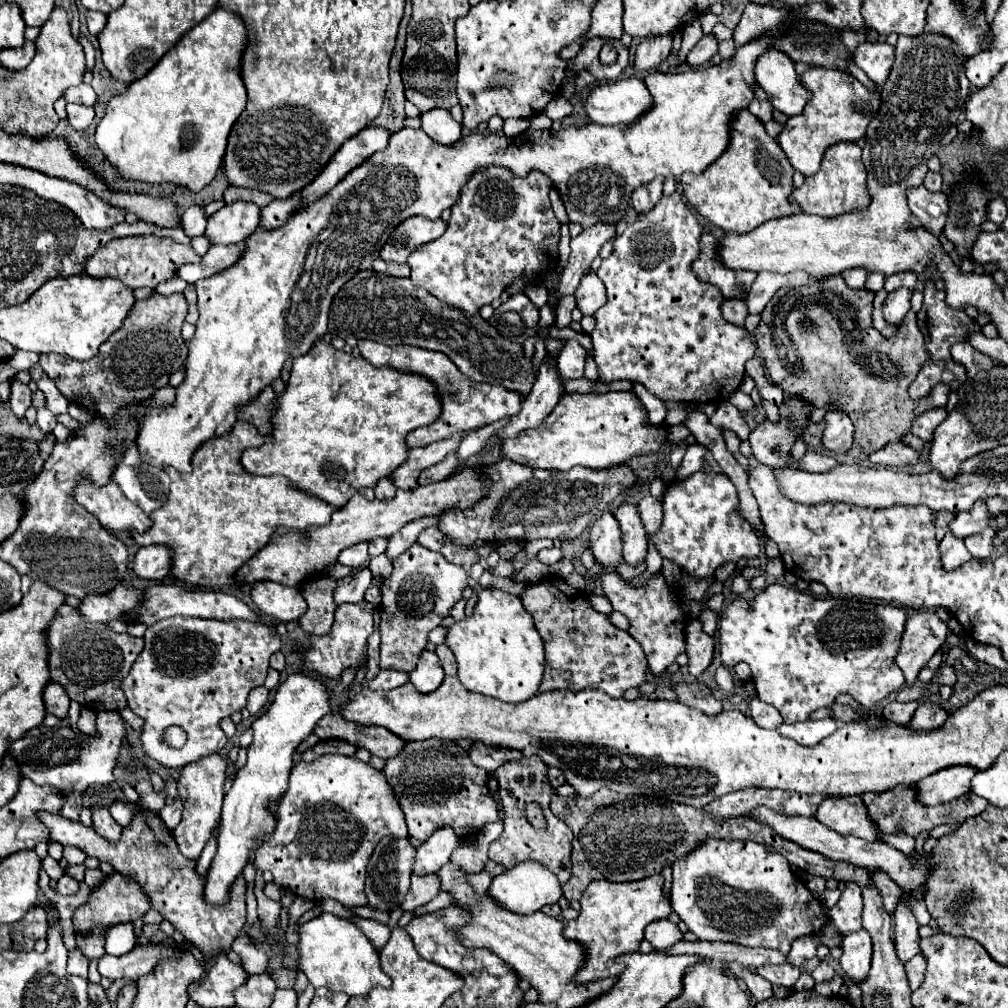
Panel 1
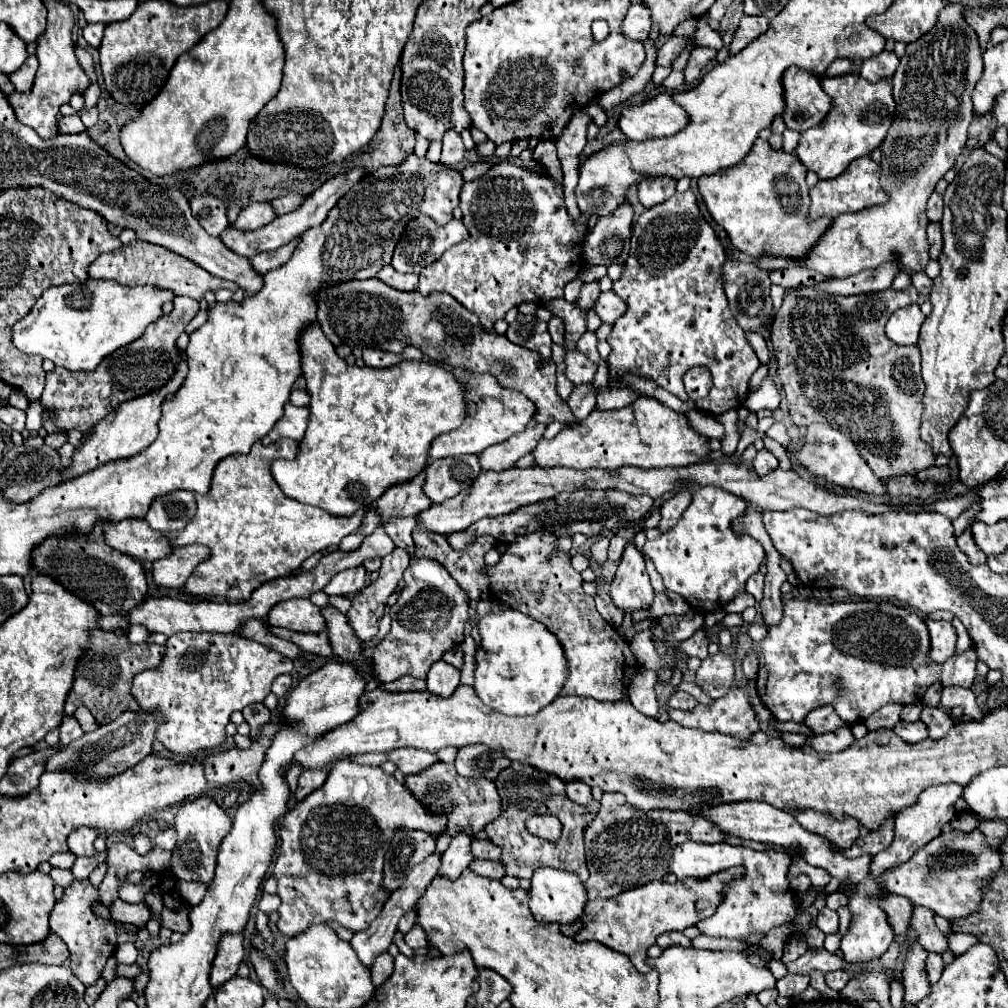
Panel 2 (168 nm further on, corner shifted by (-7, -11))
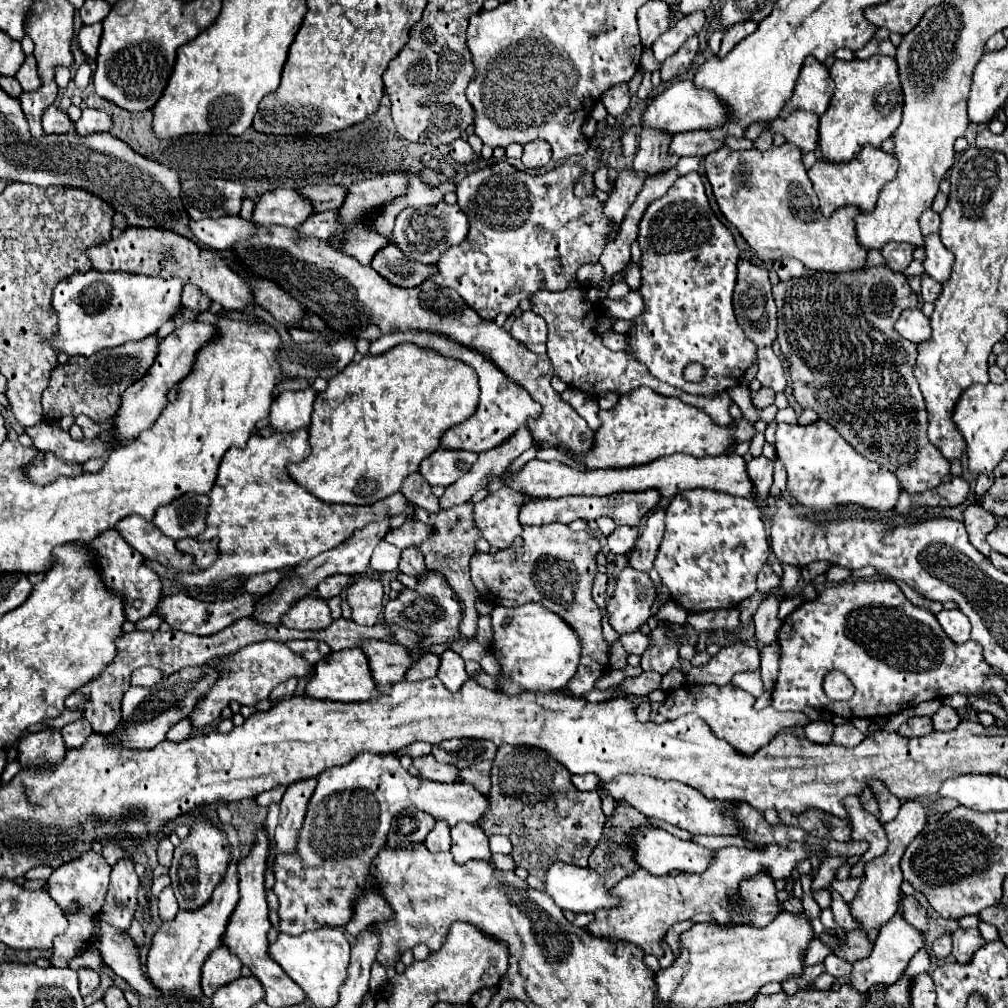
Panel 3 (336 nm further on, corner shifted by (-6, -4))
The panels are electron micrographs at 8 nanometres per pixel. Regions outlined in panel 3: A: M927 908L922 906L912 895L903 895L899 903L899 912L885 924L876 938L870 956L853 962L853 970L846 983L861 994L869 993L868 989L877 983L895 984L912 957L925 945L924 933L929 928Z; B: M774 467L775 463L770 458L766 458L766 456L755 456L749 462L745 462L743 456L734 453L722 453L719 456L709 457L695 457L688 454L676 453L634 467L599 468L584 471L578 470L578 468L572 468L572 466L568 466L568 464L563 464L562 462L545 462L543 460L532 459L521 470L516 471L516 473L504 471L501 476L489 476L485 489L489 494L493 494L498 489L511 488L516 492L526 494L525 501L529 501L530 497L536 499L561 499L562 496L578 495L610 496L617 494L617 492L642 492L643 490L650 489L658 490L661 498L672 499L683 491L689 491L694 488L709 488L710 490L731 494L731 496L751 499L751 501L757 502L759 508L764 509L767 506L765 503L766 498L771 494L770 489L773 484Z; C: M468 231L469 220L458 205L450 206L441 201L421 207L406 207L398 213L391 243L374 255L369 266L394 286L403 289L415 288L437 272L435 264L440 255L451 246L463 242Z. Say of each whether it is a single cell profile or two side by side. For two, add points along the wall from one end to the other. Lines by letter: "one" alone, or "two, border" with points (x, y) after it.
A: two, border (900, 910), (902, 917), (923, 933)
B: two, border (747, 462), (747, 475), (754, 486), (755, 500)
C: two, border (391, 243), (394, 243), (412, 259), (434, 265)

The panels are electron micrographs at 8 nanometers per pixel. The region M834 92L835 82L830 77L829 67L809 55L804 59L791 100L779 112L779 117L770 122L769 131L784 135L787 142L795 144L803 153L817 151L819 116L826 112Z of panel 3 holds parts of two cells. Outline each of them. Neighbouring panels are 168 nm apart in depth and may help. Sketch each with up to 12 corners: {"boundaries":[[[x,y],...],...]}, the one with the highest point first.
{"boundaries":[[[809,55],[792,98],[779,112],[822,116],[835,82],[829,67]],[[802,110],[769,124],[803,153],[817,151],[819,117]]]}

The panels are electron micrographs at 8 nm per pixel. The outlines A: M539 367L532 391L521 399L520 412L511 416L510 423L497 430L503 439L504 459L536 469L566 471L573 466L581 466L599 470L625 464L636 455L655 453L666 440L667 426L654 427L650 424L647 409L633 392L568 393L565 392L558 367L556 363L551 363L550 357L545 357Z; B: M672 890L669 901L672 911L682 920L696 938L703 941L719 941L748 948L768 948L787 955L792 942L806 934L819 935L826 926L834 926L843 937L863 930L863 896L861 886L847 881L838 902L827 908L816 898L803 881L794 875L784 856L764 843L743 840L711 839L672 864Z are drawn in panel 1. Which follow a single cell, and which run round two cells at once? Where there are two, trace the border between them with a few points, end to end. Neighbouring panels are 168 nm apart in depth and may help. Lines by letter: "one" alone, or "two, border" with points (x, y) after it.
A: two, border (565, 393), (559, 398), (551, 412), (535, 427), (524, 429), (513, 437), (503, 439)
B: one

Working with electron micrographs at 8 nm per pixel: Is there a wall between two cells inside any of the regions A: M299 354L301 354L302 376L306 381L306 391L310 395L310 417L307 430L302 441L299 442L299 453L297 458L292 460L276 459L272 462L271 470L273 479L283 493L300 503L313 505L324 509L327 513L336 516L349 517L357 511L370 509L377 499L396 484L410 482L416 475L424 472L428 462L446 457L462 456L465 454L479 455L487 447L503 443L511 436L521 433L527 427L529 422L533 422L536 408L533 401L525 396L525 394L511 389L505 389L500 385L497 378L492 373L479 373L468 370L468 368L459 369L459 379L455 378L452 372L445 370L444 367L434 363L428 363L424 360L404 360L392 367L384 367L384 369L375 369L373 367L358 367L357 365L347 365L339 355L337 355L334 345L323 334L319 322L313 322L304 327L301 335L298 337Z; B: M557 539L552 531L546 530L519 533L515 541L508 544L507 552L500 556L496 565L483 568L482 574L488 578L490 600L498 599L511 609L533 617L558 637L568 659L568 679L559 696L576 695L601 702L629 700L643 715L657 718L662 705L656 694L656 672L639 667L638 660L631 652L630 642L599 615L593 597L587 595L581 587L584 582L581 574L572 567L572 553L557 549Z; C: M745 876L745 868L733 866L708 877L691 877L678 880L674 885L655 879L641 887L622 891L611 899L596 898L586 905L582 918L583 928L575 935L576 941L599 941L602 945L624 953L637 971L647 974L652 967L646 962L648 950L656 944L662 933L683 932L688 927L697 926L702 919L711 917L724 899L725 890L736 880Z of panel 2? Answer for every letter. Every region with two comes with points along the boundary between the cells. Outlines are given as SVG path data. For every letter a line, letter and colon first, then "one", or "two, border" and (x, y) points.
A: two, border (458, 380), (464, 384), (466, 414), (458, 426), (431, 442), (428, 450), (431, 458)
B: two, border (639, 667), (629, 680), (628, 699)
C: one

